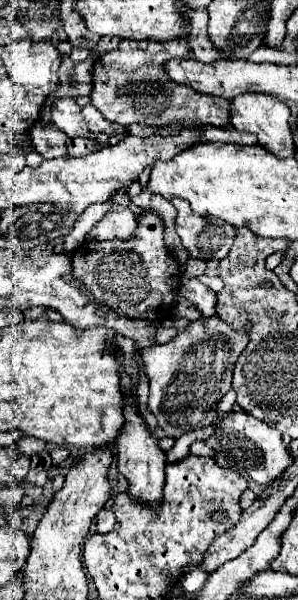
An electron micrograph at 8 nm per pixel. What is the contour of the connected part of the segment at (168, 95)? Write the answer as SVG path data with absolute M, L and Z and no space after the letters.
M180 38L178 42L162 44L162 52L156 52L156 58L146 58L142 64L142 52L126 54L128 62L116 62L112 52L100 56L92 70L92 104L102 112L102 116L110 122L130 126L132 122L148 124L148 126L168 126L168 124L184 124L184 122L202 122L212 126L230 124L230 102L224 98L210 98L206 94L198 94L188 86L178 86L166 78L164 70L142 70L142 66L162 66L168 58L188 58L188 42Z

